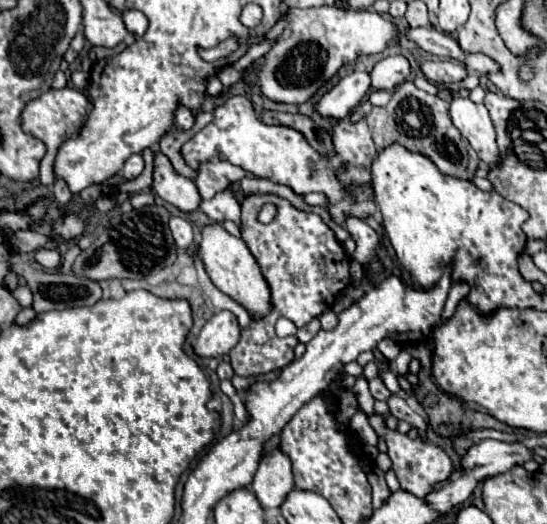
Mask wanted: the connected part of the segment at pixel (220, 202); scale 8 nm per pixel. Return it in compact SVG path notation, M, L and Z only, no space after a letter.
M229 183L223 191L219 191L213 199L201 201L199 211L203 211L213 221L225 221L231 219L237 225L241 225L241 205L237 201L237 193L241 191L241 185Z

